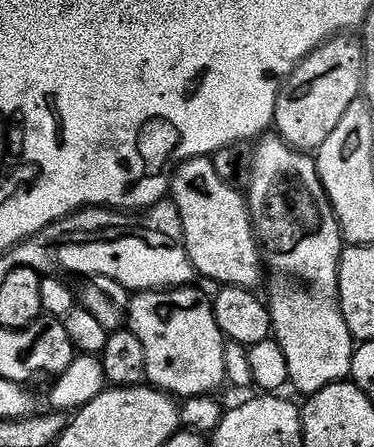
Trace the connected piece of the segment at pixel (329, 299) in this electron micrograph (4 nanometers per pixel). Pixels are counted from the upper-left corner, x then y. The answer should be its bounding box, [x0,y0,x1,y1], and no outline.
[247,134,355,394]

